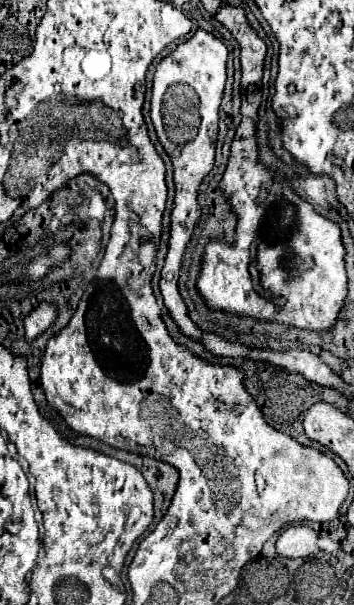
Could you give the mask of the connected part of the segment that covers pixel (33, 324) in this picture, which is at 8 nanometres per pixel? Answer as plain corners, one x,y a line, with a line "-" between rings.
40,304
38,308
34,308
24,320
26,341
32,342
40,332
44,332
52,324
54,318
56,318
56,306

